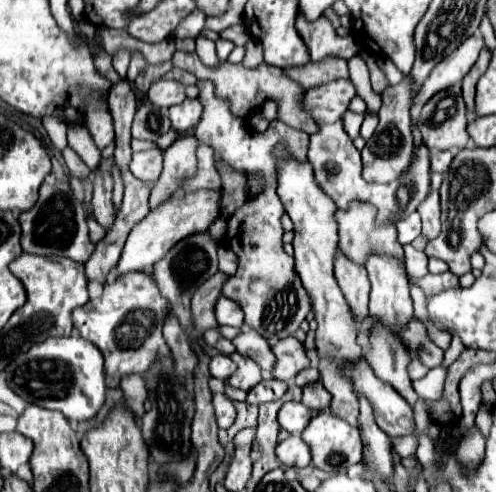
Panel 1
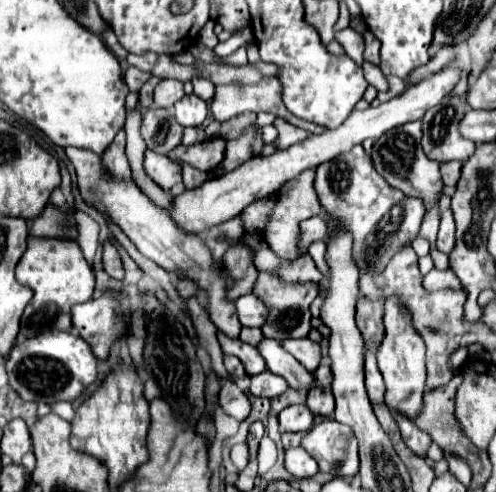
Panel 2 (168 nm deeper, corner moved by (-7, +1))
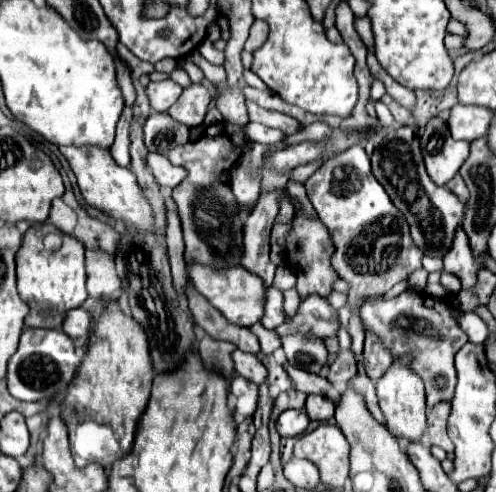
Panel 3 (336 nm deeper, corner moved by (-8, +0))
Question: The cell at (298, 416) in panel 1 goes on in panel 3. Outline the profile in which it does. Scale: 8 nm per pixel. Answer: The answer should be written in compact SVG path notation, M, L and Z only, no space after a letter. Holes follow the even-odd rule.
M288 409L284 411L278 421L276 421L276 429L282 437L296 437L296 435L302 435L308 427L310 419L306 415L306 411L302 409Z

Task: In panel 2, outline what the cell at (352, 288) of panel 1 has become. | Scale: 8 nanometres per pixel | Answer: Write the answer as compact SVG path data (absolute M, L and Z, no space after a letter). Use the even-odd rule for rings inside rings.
M359 296L355 322L367 348L377 350L379 342L383 340L383 300L371 302L365 296Z

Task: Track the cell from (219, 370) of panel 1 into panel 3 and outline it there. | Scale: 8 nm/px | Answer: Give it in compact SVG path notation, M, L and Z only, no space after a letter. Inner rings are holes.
M236 349L232 353L232 361L234 361L234 369L238 375L242 375L244 379L256 383L256 385L262 385L264 379L266 379L266 371L264 371L264 365L258 361L256 355L246 355L244 351Z

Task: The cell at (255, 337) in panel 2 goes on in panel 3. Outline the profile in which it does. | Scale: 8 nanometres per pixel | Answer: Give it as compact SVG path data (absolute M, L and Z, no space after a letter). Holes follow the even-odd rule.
M260 323L252 325L252 327L250 327L250 331L260 339L262 353L274 353L274 351L280 347L280 337L278 337L274 331L264 329Z

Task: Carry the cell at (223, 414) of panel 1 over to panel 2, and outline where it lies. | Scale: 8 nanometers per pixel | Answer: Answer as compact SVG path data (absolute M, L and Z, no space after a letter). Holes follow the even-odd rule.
M231 378L223 382L223 388L219 392L219 404L221 404L225 414L237 418L239 422L245 420L249 416L249 412L251 412L249 398L245 396L245 392Z

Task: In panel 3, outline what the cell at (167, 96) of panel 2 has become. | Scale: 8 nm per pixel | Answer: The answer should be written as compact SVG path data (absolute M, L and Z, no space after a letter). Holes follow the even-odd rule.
M166 79L160 83L148 83L146 93L148 93L150 105L154 111L168 111L180 97L182 87L178 83L174 83L172 79Z

